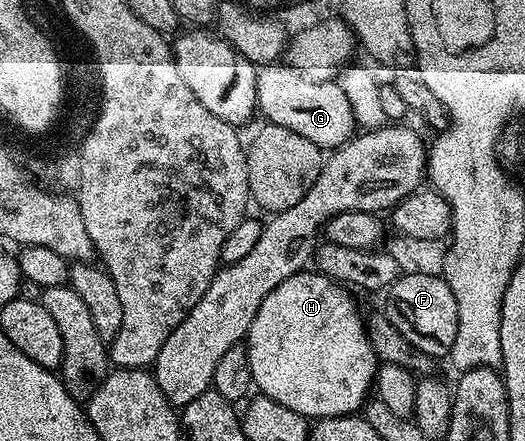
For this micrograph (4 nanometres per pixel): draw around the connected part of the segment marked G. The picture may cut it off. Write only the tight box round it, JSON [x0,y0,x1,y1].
[256,62,358,150]

